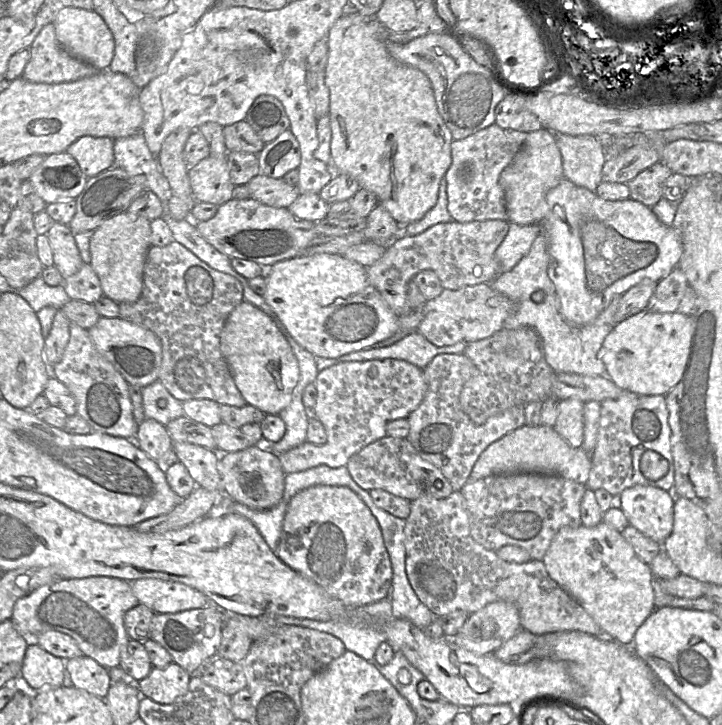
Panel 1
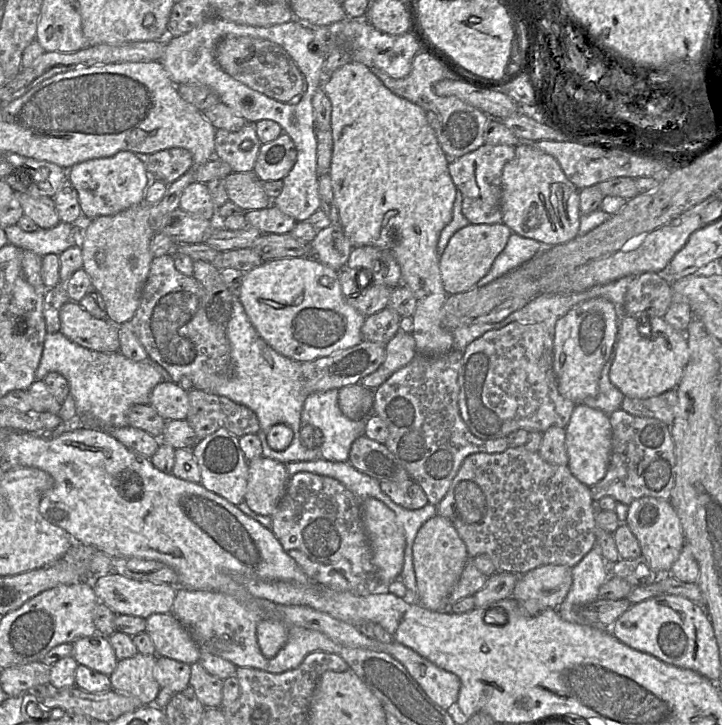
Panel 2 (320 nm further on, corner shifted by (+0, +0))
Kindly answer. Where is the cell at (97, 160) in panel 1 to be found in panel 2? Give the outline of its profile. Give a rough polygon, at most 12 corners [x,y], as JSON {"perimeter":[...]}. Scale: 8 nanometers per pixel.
{"perimeter":[[131,151],[68,170],[84,224],[144,202],[147,166]]}

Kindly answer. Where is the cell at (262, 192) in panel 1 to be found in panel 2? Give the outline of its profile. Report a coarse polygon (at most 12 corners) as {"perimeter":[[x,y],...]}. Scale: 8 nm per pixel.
{"perimeter":[[254,170],[225,179],[228,198],[244,211],[272,200]]}

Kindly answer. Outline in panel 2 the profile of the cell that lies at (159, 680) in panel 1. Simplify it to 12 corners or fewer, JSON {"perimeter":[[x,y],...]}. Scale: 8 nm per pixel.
{"perimeter":[[158,656],[154,678],[172,693],[189,687],[191,665]]}

